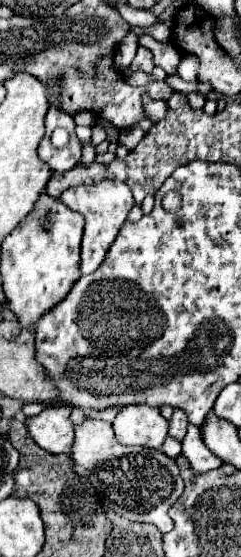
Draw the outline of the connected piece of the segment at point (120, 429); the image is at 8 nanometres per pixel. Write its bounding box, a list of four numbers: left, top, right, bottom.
[113,405,169,449]

